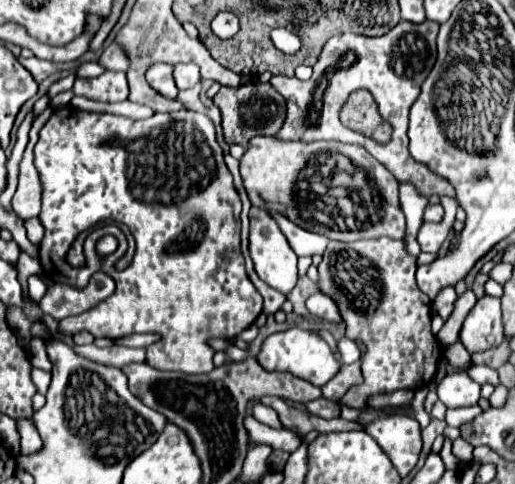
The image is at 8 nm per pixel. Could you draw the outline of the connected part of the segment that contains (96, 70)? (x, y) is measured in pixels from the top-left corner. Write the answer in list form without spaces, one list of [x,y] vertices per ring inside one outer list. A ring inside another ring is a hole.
[[[97,61],[83,63],[83,65],[79,67],[79,71],[77,71],[79,77],[97,77],[97,75],[101,75],[101,73],[105,73],[105,67],[103,67],[101,63],[97,63]]]

